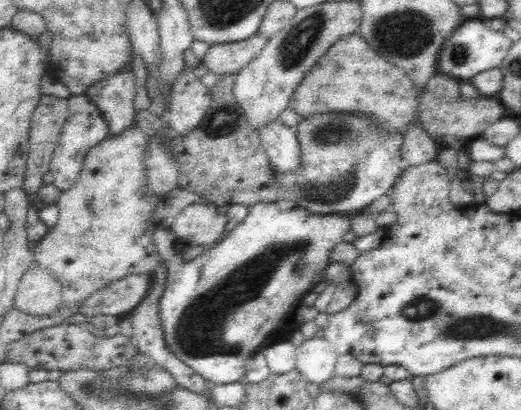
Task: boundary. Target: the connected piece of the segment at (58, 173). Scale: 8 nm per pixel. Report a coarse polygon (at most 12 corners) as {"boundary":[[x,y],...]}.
{"boundary":[[86,93],[68,116],[49,171],[61,192],[78,180],[88,151],[110,136]]}

